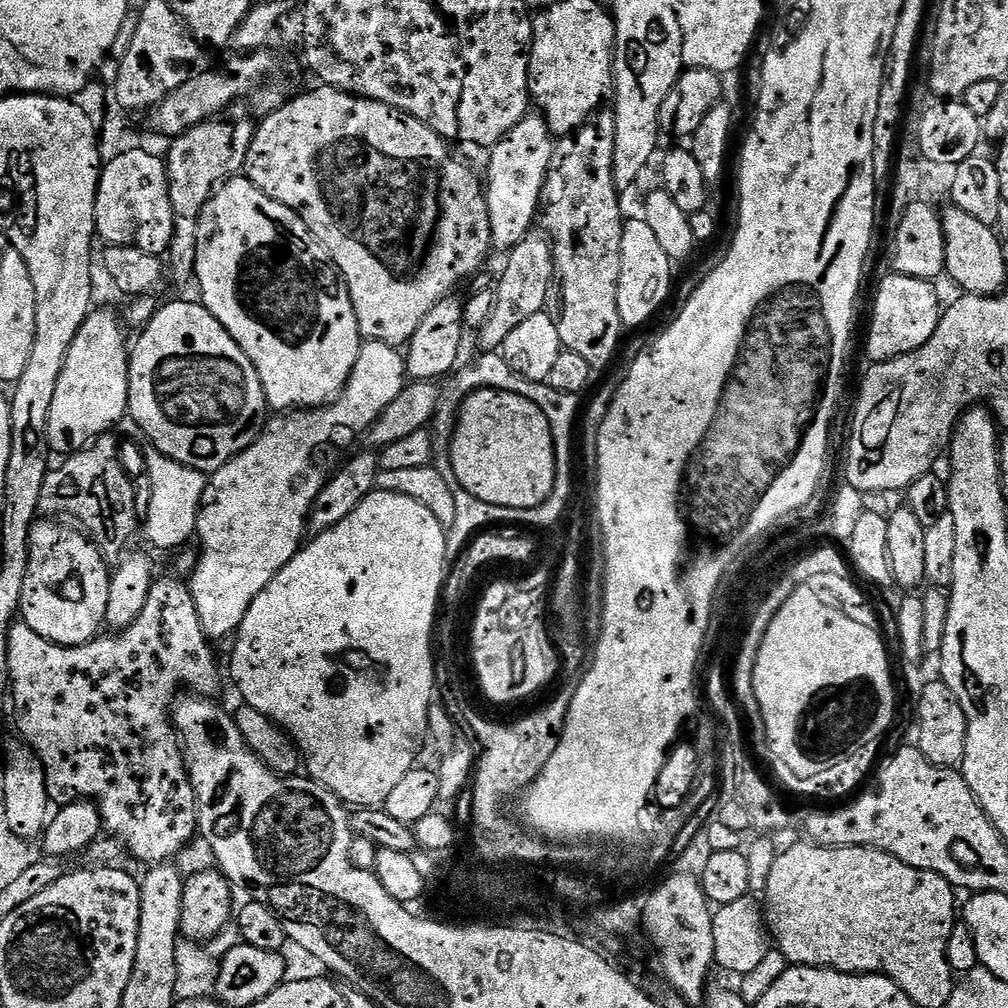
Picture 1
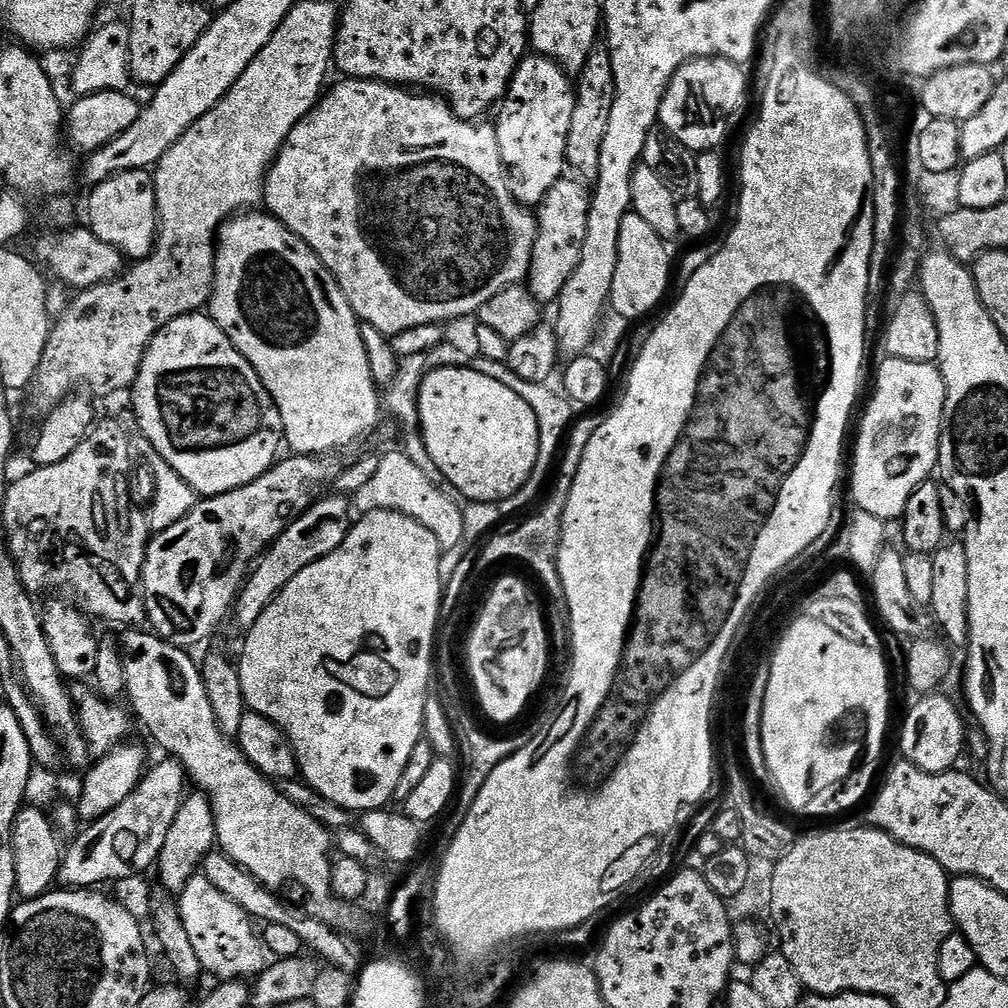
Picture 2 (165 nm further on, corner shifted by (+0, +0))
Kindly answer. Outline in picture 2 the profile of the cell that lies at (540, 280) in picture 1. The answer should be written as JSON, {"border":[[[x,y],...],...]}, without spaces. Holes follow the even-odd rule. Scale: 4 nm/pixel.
{"border":[[[562,178],[550,186],[535,213],[534,254],[530,258],[526,287],[529,294],[544,306],[559,301],[566,282],[570,282],[570,274],[578,270],[578,262],[582,258],[582,242],[586,242],[586,218],[592,209],[592,194],[583,179],[568,179]]]}

